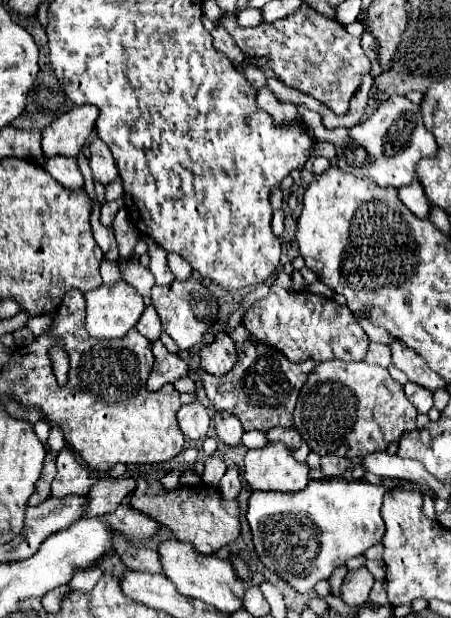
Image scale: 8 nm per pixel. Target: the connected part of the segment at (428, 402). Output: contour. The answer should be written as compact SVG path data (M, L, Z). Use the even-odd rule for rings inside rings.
M406 382L404 392L406 392L406 398L416 406L418 414L428 414L428 410L432 408L432 392L428 388L418 386L414 382Z

